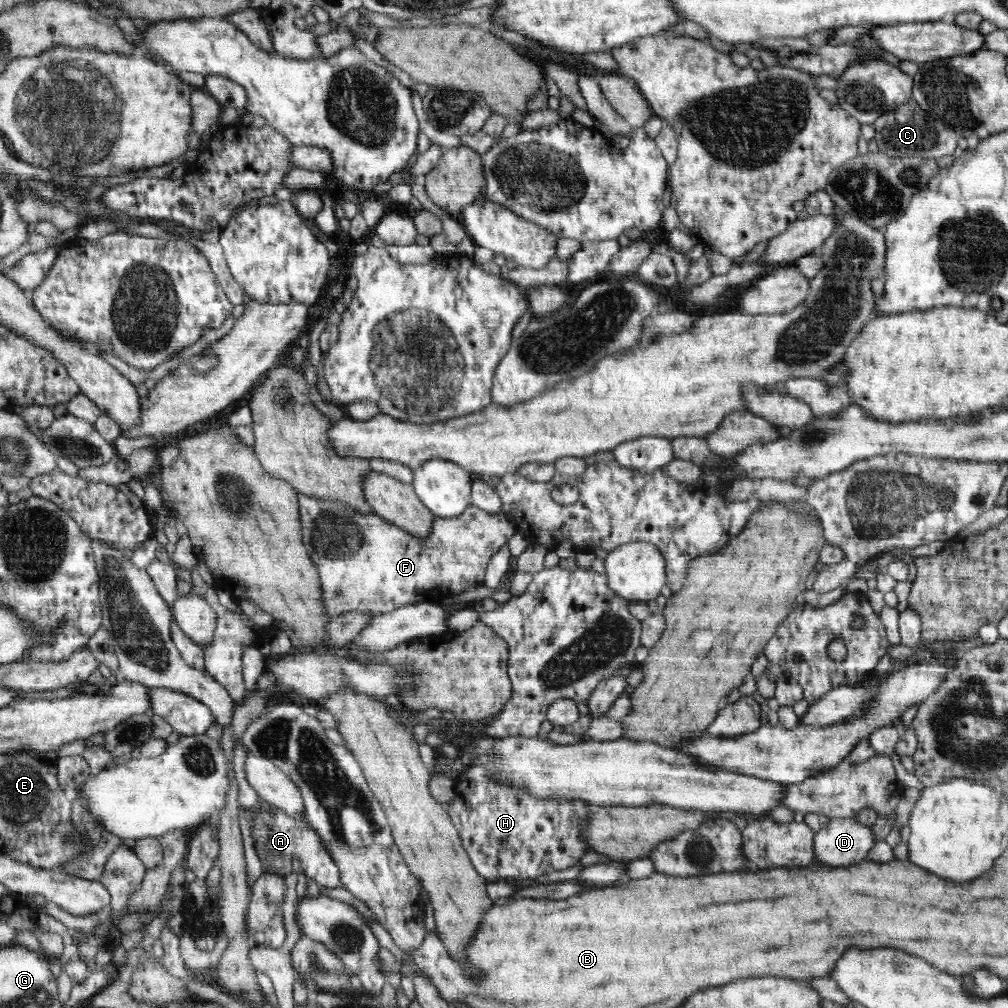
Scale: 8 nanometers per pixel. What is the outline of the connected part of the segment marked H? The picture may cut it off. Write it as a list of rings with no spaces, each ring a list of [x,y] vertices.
[[[468,768],[464,769],[461,773],[457,774],[457,780],[454,783],[454,796],[456,799],[450,801],[444,805],[445,810],[450,815],[451,821],[459,832],[461,843],[467,850],[469,860],[474,865],[474,868],[478,871],[478,874],[485,880],[486,883],[498,882],[500,880],[505,881],[506,878],[536,878],[537,876],[544,876],[544,874],[550,874],[550,872],[560,872],[560,870],[566,870],[566,868],[573,867],[579,864],[580,859],[586,852],[588,852],[588,845],[584,844],[584,840],[581,840],[580,833],[582,824],[585,823],[585,819],[588,818],[588,814],[592,814],[593,811],[598,809],[597,806],[591,805],[584,801],[554,801],[554,800],[537,800],[532,796],[532,793],[528,792],[526,788],[516,788],[516,785],[498,785],[496,781],[488,780],[488,777],[484,774],[482,768]]]

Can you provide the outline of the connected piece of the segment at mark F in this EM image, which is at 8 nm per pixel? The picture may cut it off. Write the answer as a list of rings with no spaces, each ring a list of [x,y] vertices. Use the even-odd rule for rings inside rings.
[[[295,490],[303,526],[303,545],[315,563],[324,588],[324,607],[331,617],[358,611],[380,615],[417,603],[437,602],[449,595],[459,594],[484,584],[490,558],[508,543],[516,530],[505,514],[488,513],[474,505],[468,506],[460,516],[434,517],[427,541],[418,541],[412,533],[393,525],[374,513],[358,513],[340,505],[340,501],[322,501]]]

